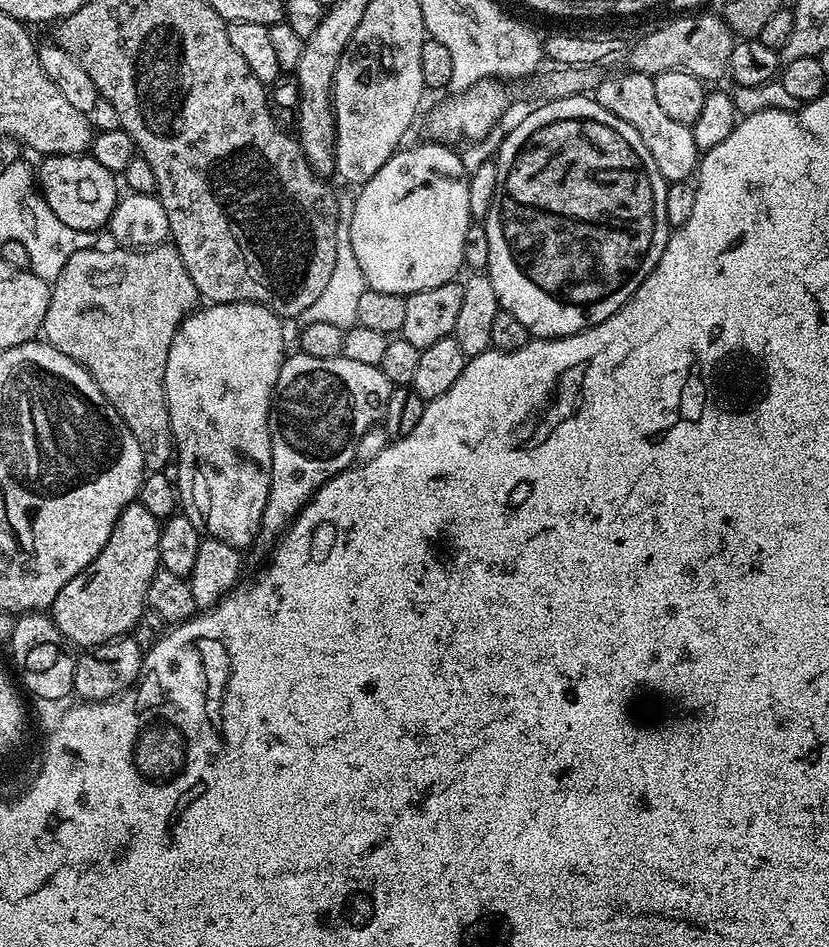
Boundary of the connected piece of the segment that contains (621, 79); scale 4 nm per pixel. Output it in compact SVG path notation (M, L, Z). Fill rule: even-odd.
M631 70L623 71L617 76L605 75L601 79L600 85L594 89L598 106L622 118L622 122L630 122L630 126L638 130L638 138L642 138L646 150L650 150L650 158L654 158L654 166L658 166L665 182L687 181L698 168L698 149L691 127L674 122L674 118L666 118L665 112L658 106L658 98L654 98L651 76Z

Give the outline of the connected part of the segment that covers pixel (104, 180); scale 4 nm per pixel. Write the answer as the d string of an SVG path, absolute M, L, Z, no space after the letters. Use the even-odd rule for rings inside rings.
M91 154L78 156L44 156L38 164L38 191L45 202L74 230L96 232L103 229L116 208L117 177L101 166Z

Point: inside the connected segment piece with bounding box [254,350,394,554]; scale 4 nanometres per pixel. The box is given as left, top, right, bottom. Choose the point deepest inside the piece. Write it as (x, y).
(314, 398)

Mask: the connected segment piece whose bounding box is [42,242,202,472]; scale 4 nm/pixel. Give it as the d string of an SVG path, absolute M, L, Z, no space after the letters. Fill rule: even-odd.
M161 242L143 250L111 247L97 246L70 254L62 274L51 281L52 297L42 336L92 375L102 394L130 426L130 434L138 438L145 469L162 472L174 460L172 423L164 393L166 358L174 334L202 297L171 243Z

